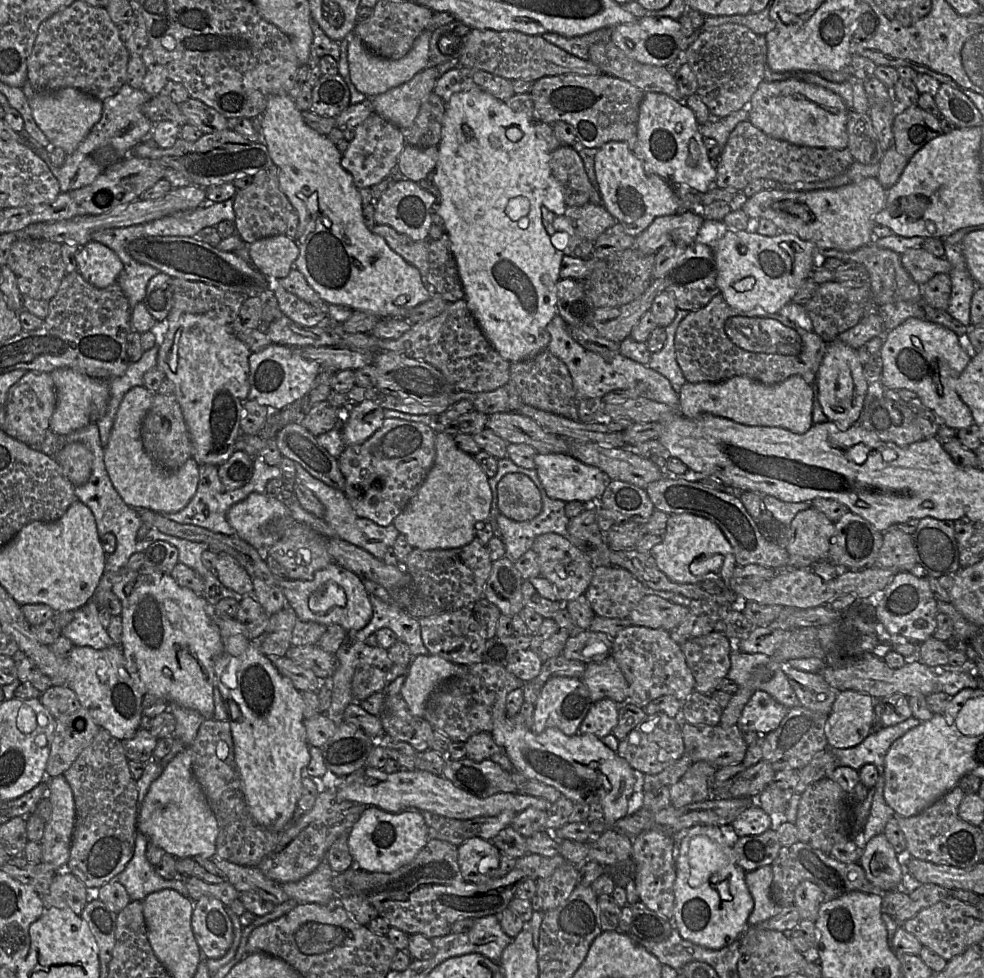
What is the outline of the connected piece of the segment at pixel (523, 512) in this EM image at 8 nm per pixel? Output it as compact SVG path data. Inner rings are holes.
M508 473L497 484L497 507L509 519L533 519L542 510L541 492L528 476Z

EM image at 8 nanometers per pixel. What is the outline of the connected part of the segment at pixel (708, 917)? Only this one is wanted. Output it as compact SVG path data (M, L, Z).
M695 825L685 831L678 833L677 835L674 835L674 843L676 843L676 880L674 884L675 905L672 921L674 923L675 929L678 931L681 937L688 939L695 944L711 950L720 950L738 939L748 927L748 918L753 910L754 900L745 882L745 876L747 872L739 865L733 846L728 843L726 836L718 826Z

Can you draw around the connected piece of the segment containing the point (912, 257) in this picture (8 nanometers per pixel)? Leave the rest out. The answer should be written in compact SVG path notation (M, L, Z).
M913 248L900 255L901 263L919 285L938 274L949 274L952 267L945 258L937 258L922 248Z

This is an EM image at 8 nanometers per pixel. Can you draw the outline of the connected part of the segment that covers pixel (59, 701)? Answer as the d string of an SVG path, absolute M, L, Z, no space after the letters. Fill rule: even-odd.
M51 686L39 697L43 706L51 713L55 721L55 733L46 766L46 775L63 775L87 748L100 731L100 727L82 706L75 692L67 686Z

